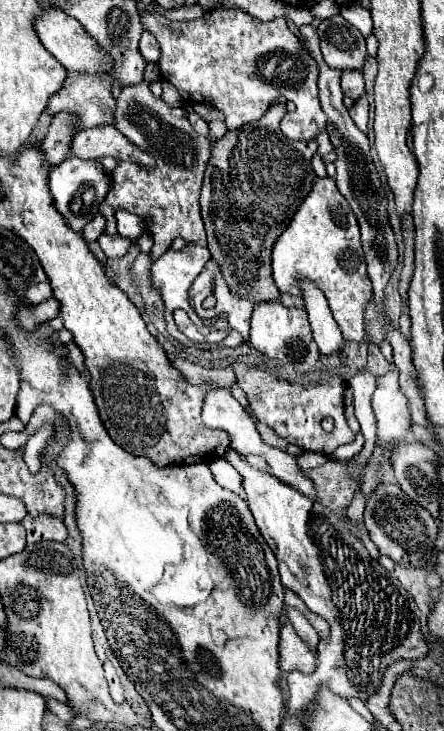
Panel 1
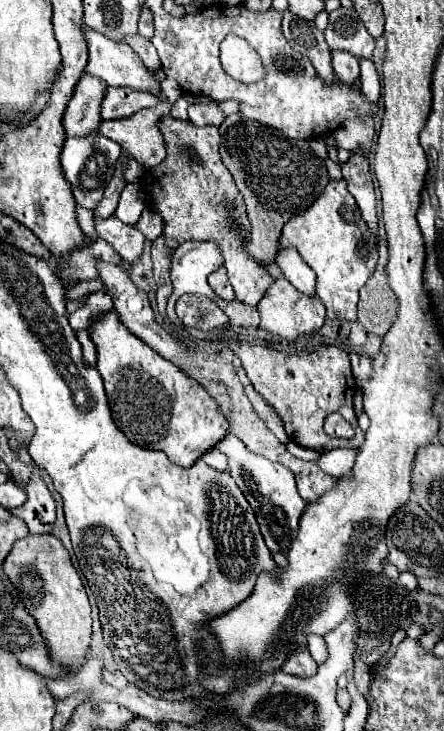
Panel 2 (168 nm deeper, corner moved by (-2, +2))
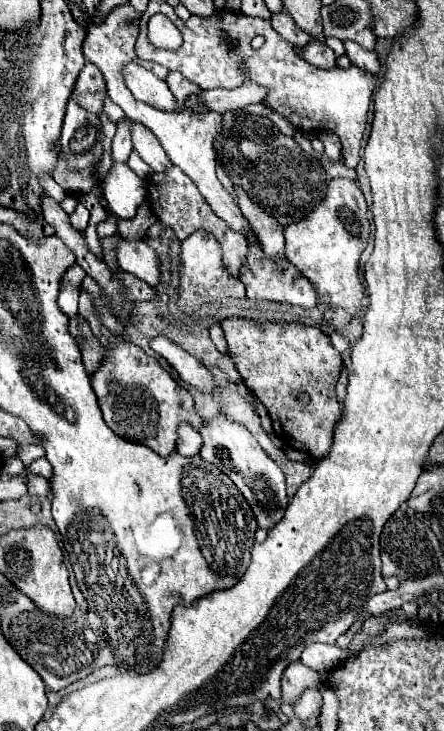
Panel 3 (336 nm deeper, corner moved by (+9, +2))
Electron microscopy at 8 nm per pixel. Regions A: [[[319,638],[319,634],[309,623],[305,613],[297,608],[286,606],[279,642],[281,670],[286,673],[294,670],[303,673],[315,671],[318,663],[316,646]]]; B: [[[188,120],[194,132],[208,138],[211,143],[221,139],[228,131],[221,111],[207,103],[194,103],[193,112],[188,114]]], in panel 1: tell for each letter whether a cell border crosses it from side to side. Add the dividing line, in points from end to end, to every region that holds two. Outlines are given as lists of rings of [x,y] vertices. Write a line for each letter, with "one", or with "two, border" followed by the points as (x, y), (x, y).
A: two, border (284, 620), (292, 626), (315, 653)
B: two, border (193, 111), (207, 124), (208, 133), (206, 137)

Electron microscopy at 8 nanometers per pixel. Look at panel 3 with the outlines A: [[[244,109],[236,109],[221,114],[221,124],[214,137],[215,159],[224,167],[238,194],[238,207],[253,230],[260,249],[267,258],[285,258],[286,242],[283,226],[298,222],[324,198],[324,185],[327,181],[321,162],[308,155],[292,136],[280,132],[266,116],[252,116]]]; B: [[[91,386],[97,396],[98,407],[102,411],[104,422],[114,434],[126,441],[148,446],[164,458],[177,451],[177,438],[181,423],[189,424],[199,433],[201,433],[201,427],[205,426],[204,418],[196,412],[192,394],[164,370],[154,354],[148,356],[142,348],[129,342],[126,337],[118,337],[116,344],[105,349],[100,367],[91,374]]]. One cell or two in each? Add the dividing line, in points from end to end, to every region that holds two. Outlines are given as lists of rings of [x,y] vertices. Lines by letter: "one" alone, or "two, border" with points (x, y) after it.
A: two, border (235, 187), (239, 187), (263, 211), (270, 214), (282, 226)
B: one

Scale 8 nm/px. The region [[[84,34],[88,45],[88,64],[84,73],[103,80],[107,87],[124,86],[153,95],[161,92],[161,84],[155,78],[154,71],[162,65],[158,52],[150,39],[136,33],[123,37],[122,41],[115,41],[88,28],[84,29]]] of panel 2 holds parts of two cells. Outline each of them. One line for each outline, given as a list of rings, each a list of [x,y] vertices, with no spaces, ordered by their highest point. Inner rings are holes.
[[[84,29],[84,34],[88,45],[88,64],[84,73],[103,80],[107,87],[124,86],[153,95],[161,92],[161,84],[155,78],[154,71],[148,70],[148,66],[141,61],[140,56],[133,52],[131,46],[122,41],[110,40],[103,34],[94,32],[93,29]]]
[[[136,33],[123,37],[122,42],[131,46],[133,52],[140,56],[141,61],[148,66],[148,70],[156,71],[162,67],[158,52],[150,39]]]

